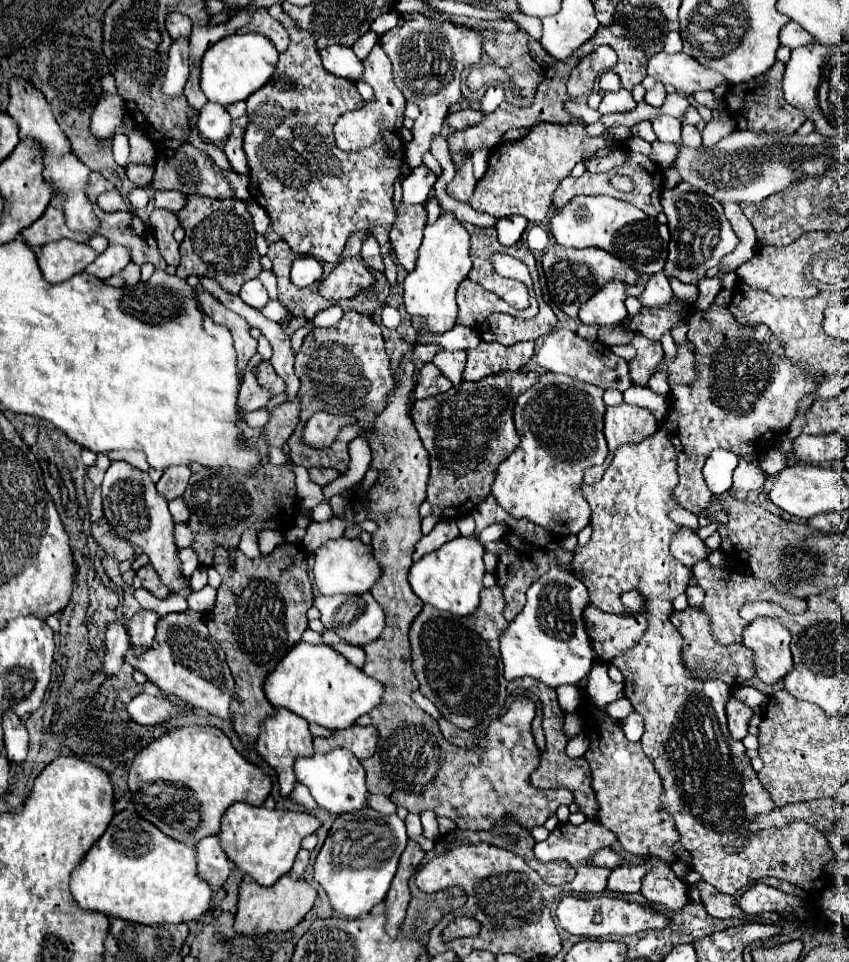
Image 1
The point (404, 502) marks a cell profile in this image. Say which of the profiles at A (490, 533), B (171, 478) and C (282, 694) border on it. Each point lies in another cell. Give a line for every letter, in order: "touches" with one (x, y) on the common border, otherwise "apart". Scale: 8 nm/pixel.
A: apart
B: apart
C: touches (380, 698)

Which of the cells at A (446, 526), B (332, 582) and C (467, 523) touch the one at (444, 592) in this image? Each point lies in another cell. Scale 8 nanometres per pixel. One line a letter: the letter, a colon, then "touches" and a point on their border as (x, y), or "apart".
A: touches (438, 548)
B: apart
C: touches (467, 536)

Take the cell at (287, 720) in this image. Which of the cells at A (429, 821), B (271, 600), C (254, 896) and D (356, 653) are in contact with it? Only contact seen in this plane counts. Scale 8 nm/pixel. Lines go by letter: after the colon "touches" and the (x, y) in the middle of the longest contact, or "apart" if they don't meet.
A: apart
B: touches (260, 726)
C: apart
D: apart

